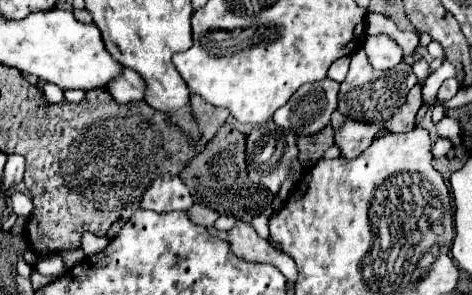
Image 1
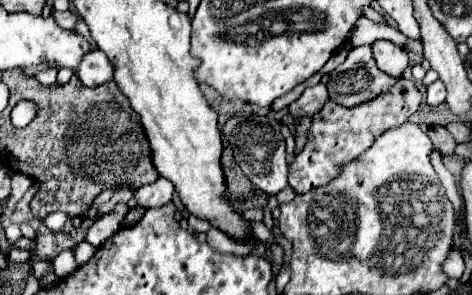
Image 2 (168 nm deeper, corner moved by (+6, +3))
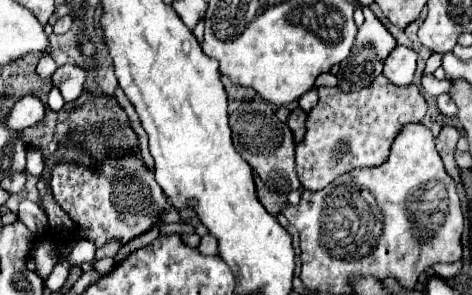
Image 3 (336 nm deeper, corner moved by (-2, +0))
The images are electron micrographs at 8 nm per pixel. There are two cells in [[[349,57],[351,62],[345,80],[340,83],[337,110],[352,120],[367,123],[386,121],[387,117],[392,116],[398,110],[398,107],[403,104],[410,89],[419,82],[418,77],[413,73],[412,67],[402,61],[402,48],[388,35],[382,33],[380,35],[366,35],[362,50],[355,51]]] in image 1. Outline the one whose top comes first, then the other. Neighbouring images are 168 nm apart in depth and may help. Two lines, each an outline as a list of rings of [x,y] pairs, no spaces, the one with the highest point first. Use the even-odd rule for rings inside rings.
[[[366,35],[362,51],[366,53],[369,64],[376,70],[386,71],[400,65],[403,51],[400,45],[388,35]]]
[[[362,50],[349,55],[350,64],[345,80],[340,83],[337,110],[352,120],[367,123],[381,123],[392,116],[406,100],[410,89],[419,82],[412,67],[402,61],[390,70],[381,71],[372,68],[366,53]]]

